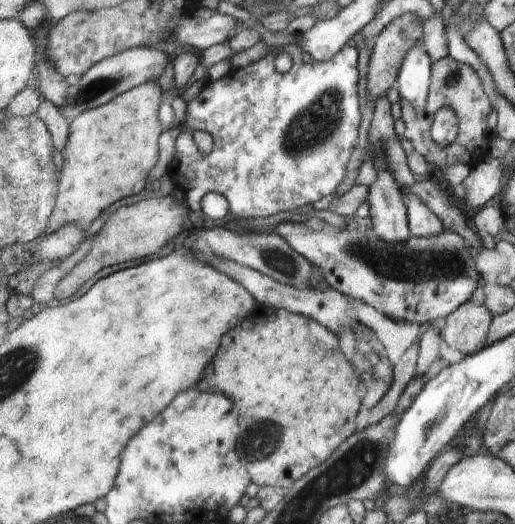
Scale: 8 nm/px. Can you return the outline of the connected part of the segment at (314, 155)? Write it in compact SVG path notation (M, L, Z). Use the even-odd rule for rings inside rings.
M288 43L282 46L272 45L269 48L268 54L257 62L253 62L246 67L231 70L230 73L227 73L224 77L214 83L208 81L199 95L187 104L187 111L184 120L185 128L176 139L175 155L171 165L168 166L166 170L170 178L173 179L176 188L183 193L185 204L190 210L192 210L192 215L199 218L202 197L211 192L220 193L226 198L231 218L236 218L238 220L256 217L266 218L284 210L288 212L288 210L294 211L296 209L307 209L311 207L316 200L320 200L320 198L330 196L332 192L336 192L336 186L339 186L339 184L346 179L346 164L348 164L348 160L350 160L350 154L352 154L354 144L356 144L356 138L358 138L358 124L360 124L358 78L360 78L360 76L358 76L358 50L352 48L350 44L344 47L342 51L334 55L330 60L321 63L318 61L310 63L308 60L304 60L303 48ZM282 52L289 54L292 59L292 67L284 73L280 73L274 66L274 58ZM196 129L208 132L208 134L216 140L214 148L212 148L208 154L200 152L194 143L194 139L192 139L192 132Z

